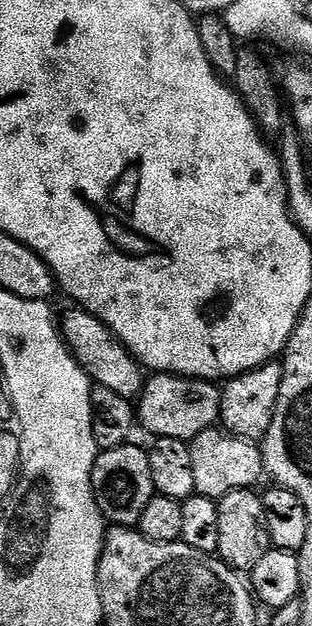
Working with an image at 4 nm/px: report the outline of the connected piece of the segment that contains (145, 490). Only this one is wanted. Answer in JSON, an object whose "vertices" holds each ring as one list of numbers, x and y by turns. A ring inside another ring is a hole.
{"vertices":[[136,442,124,443,122,447,101,451,93,466,93,492,102,515,112,526,136,528,147,501,154,497,151,481,151,461,148,450,136,447]]}

